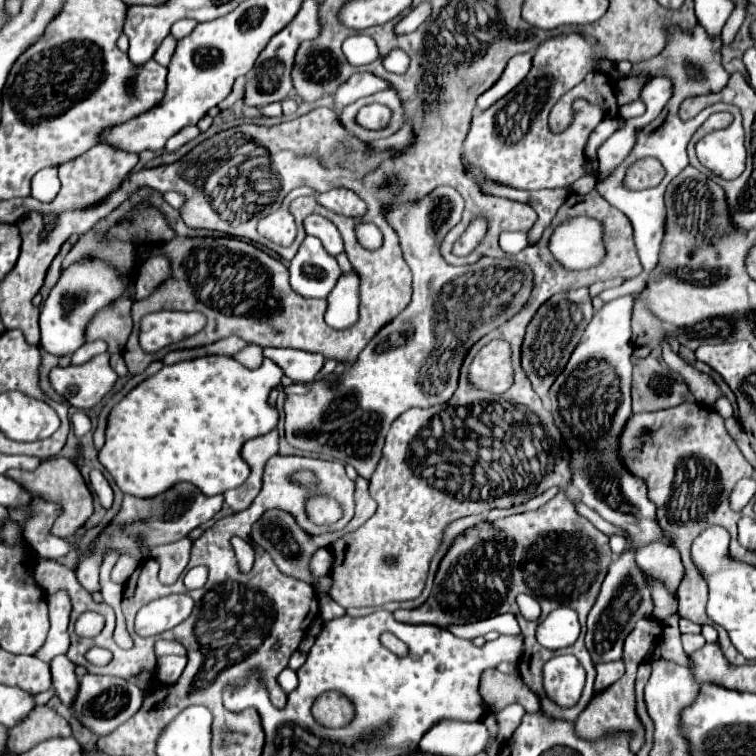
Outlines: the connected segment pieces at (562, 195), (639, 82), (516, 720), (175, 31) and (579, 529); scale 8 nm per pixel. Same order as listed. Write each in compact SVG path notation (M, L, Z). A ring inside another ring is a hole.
M485 183L485 187L489 189L489 195L507 193L507 199L521 201L521 203L529 203L529 205L537 211L537 223L529 229L529 237L531 237L531 241L537 241L537 239L541 237L543 229L551 223L551 219L553 219L555 211L559 209L559 205L563 205L565 199L567 199L567 191L565 191L565 189L519 191L519 189L511 189L511 187L495 185L495 183Z
M629 77L629 79L622 79L618 81L618 107L622 106L623 103L629 103L629 101L639 100L641 87L643 87L647 81L649 81L649 77Z
M509 705L509 707L505 707L505 709L495 713L497 741L499 743L505 743L513 735L513 731L519 727L523 715L525 715L525 711L523 711L521 705Z
M189 21L189 23L175 23L175 25L171 27L171 35L173 35L177 41L181 41L183 37L187 37L187 35L193 31L195 25L197 25L195 21Z
M545 503L537 511L509 515L493 523L483 521L481 525L471 527L459 537L455 537L449 551L443 555L439 563L433 581L433 591L427 603L411 611L397 609L393 617L403 623L437 623L441 627L447 627L451 623L471 623L479 621L481 617L497 615L499 607L501 613L513 611L513 599L519 593L529 593L535 599L539 599L541 605L539 619L545 619L547 613L561 605L575 609L581 621L581 635L577 643L571 645L571 651L549 651L535 641L535 627L539 619L529 621L529 625L525 619L519 619L521 633L525 635L525 653L519 659L519 675L529 677L529 689L533 693L543 693L541 689L543 663L547 663L557 653L569 653L575 655L583 669L587 671L587 683L593 683L593 661L583 645L585 619L599 595L599 585L607 575L609 557L611 549L607 545L607 537L601 531L597 531L587 519L577 515L573 503ZM449 581L451 581L451 601L449 601ZM511 583L515 595L509 595Z

